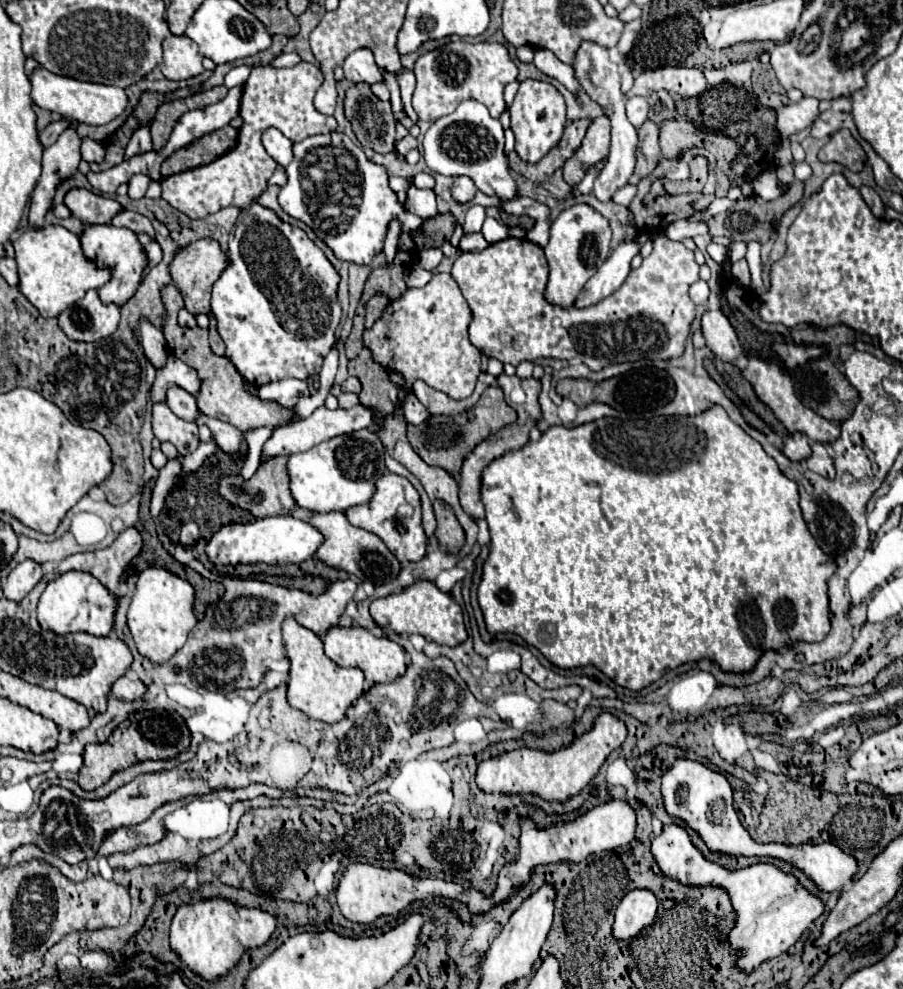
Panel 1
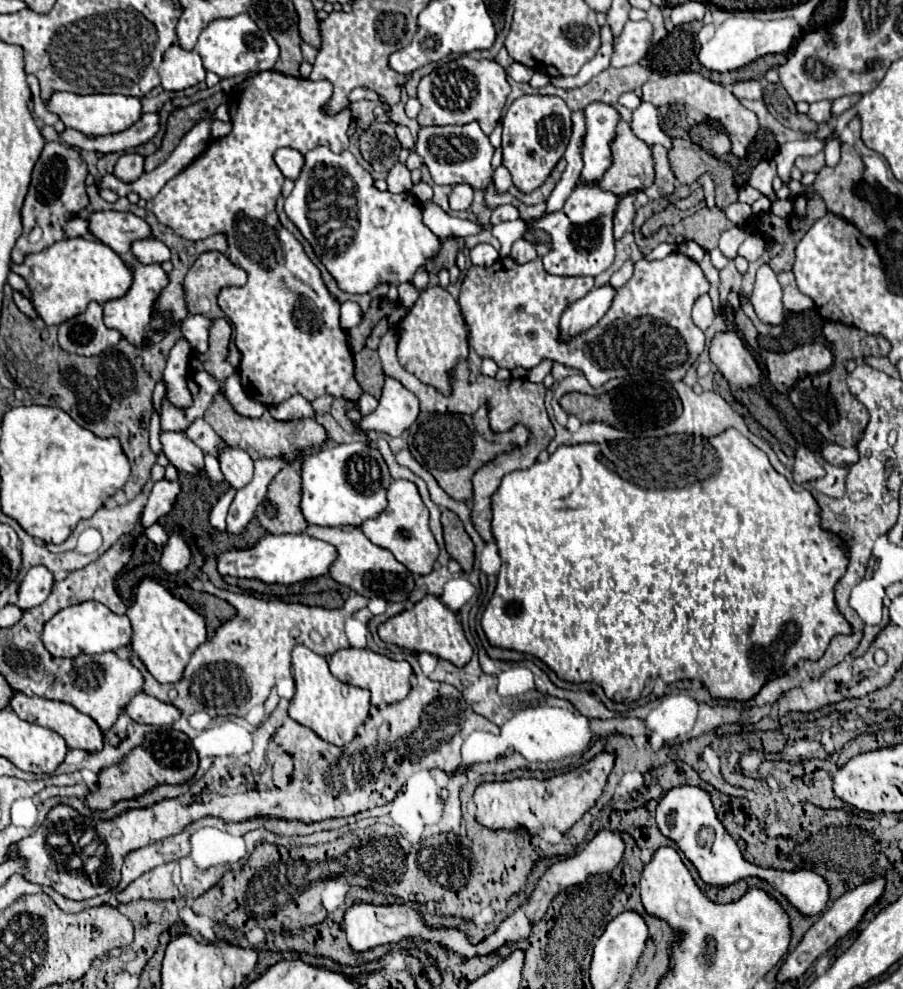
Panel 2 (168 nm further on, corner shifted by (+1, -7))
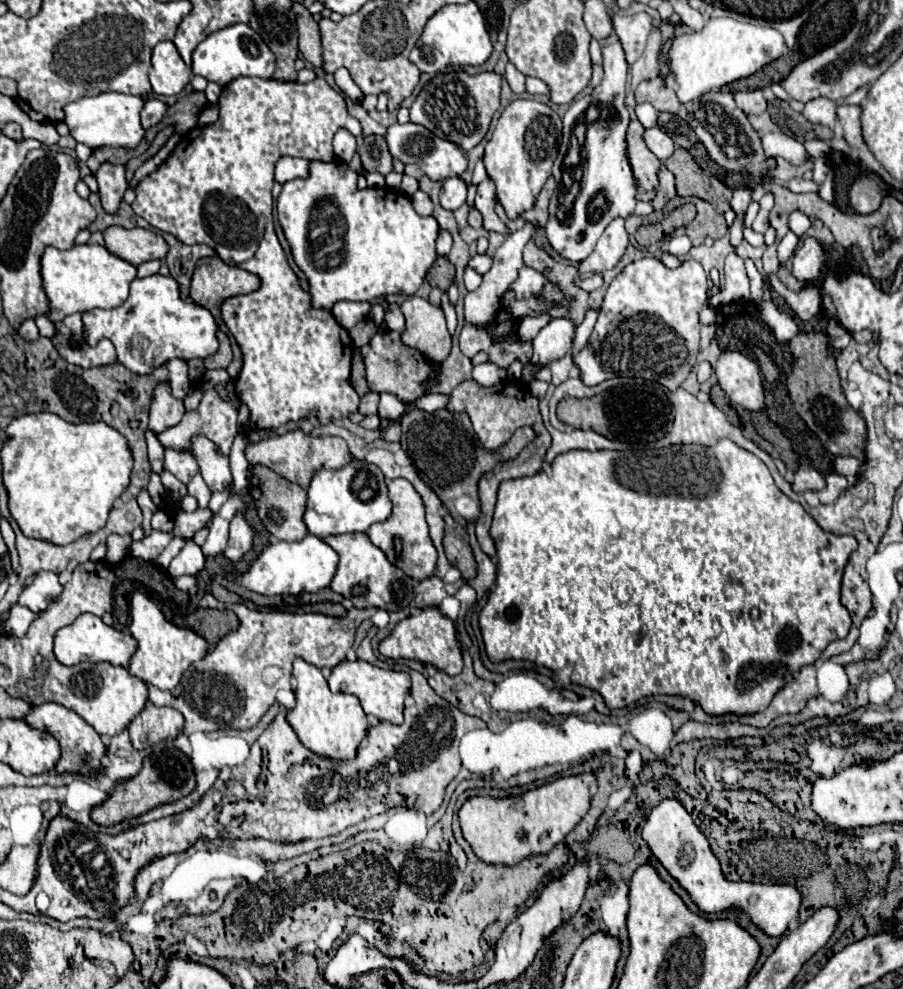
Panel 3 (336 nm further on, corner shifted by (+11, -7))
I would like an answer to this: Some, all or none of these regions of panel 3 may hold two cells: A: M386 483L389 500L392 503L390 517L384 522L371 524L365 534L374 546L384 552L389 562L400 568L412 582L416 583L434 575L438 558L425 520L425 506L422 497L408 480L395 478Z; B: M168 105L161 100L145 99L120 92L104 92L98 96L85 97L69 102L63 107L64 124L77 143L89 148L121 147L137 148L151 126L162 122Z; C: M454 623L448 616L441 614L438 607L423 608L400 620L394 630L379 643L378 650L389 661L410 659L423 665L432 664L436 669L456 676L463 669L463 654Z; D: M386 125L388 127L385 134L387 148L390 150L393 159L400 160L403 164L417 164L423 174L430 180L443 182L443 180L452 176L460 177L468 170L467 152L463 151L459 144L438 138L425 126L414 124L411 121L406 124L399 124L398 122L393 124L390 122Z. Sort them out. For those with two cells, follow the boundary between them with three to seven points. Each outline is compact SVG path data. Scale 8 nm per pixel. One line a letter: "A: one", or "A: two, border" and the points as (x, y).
A: one
B: two, border (146, 100), (140, 110), (140, 124), (144, 131)
C: one
D: one

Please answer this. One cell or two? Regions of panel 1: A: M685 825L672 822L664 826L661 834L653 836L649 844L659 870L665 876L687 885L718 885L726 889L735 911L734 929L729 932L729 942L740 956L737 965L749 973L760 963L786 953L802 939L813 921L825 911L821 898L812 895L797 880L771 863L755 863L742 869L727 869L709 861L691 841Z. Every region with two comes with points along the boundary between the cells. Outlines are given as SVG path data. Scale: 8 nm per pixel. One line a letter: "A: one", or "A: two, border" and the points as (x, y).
A: one

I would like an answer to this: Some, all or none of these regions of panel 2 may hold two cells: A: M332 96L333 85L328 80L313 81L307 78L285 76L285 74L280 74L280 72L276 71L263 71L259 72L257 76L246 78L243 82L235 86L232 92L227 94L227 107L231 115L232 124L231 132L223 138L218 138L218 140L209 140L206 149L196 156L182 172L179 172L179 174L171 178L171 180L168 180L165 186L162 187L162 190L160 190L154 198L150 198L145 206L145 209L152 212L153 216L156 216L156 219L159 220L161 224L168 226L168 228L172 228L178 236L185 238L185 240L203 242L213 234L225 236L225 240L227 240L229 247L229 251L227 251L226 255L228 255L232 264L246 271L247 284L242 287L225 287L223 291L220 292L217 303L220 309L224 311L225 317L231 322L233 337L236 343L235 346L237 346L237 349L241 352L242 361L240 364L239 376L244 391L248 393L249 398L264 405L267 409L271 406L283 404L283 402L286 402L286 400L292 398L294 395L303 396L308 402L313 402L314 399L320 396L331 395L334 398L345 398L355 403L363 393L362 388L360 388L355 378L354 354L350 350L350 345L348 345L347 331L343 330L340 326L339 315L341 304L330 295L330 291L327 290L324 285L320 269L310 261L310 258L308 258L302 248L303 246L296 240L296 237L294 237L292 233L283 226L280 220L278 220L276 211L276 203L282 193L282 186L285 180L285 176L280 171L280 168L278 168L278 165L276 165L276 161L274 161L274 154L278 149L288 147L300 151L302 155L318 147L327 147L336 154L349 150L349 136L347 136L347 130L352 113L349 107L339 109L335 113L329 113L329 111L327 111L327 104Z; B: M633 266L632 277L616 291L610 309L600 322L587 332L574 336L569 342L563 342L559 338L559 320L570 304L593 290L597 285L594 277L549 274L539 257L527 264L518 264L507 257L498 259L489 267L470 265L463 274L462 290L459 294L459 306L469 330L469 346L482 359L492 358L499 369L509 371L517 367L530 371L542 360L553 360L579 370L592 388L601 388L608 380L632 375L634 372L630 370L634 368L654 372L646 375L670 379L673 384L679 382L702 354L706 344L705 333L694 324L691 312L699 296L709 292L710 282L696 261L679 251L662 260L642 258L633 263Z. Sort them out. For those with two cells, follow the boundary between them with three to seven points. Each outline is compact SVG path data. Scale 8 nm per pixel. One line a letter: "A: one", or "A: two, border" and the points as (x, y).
A: one
B: one

